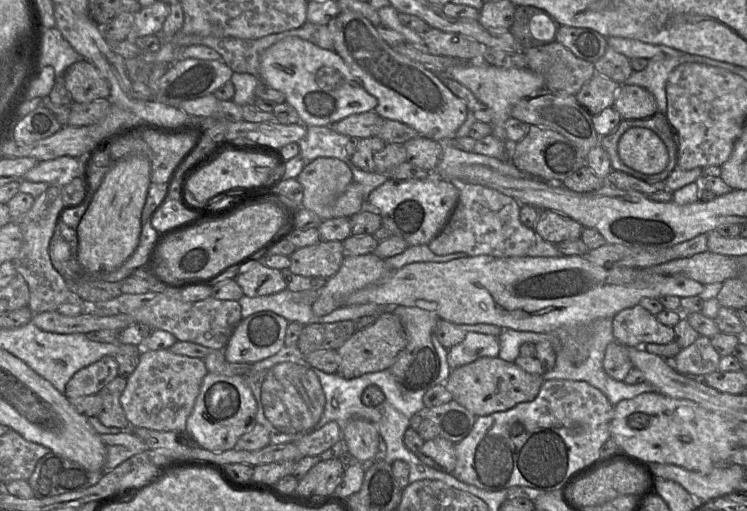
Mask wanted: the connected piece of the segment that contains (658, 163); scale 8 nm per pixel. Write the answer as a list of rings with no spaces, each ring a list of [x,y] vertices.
[[[629,128],[619,139],[618,155],[629,168],[653,175],[662,172],[668,162],[668,150],[661,138],[652,130]]]

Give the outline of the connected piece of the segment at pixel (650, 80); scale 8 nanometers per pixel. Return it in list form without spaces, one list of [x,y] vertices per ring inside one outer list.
[[[684,54],[677,58],[649,59],[642,71],[632,71],[624,84],[637,85],[647,89],[655,97],[658,112],[664,114],[667,109],[666,83],[670,73],[679,65],[694,62],[699,55]]]

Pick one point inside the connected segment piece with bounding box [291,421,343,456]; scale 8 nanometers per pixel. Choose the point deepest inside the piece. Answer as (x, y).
(313, 444)

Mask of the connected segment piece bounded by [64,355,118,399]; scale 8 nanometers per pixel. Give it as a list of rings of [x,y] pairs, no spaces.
[[[106,355],[78,370],[67,382],[64,395],[68,399],[97,394],[107,383],[118,376],[118,363]]]

